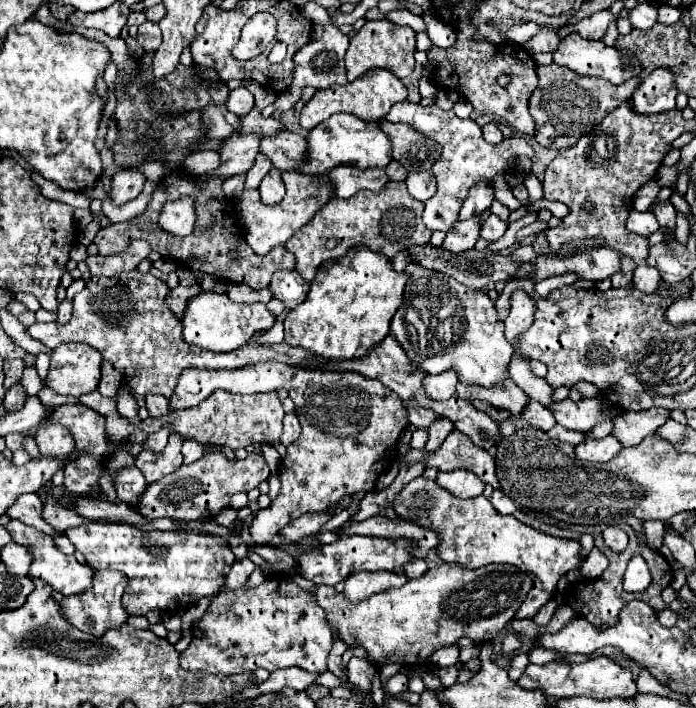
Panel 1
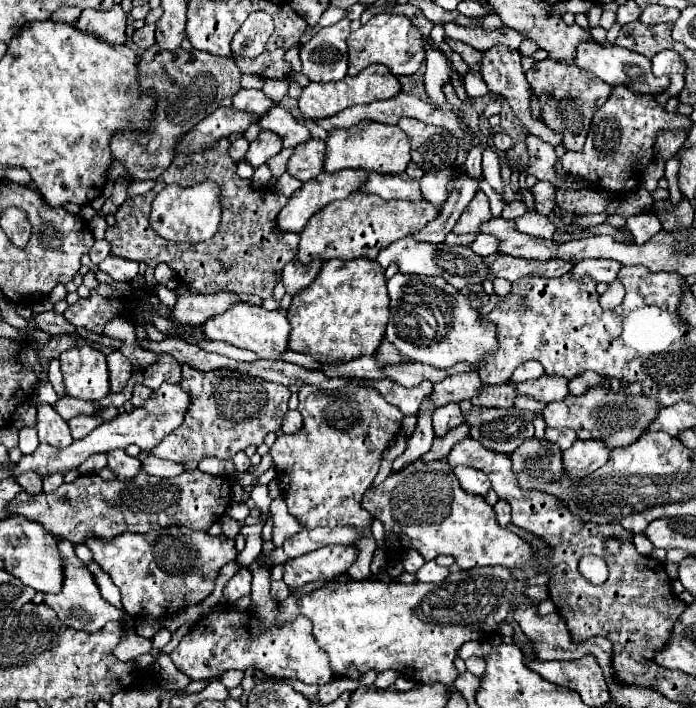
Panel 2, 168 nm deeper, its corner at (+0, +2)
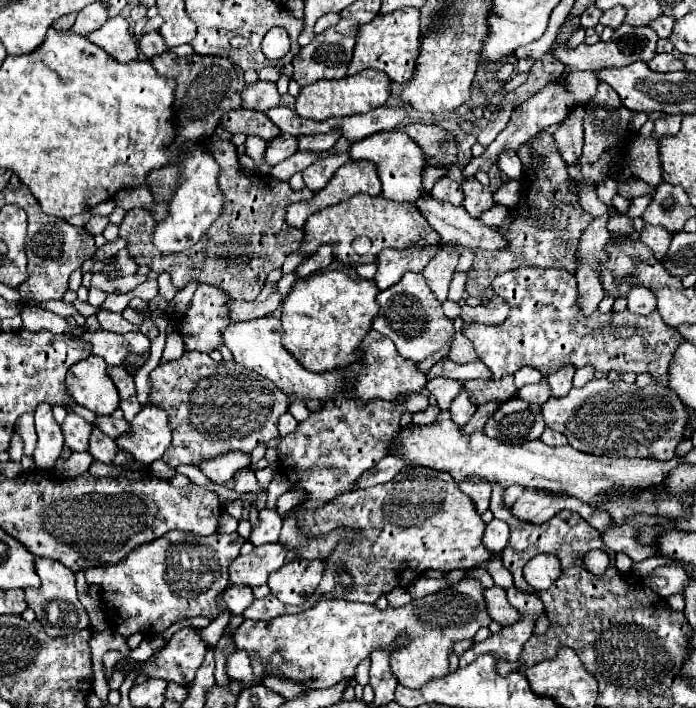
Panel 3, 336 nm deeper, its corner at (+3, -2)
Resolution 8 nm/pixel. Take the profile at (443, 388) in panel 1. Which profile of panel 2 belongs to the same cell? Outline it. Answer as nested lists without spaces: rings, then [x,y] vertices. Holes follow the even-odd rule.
[[[427,399],[427,401],[421,405],[421,409],[419,409],[417,429],[413,431],[411,441],[407,443],[405,453],[399,455],[399,457],[395,459],[395,463],[393,463],[393,469],[395,469],[395,471],[399,471],[399,469],[403,469],[405,465],[417,461],[421,455],[425,455],[425,453],[431,449],[431,441],[433,441],[433,437],[435,437],[433,425],[431,425],[431,415],[433,415],[433,411],[435,411],[433,401]]]

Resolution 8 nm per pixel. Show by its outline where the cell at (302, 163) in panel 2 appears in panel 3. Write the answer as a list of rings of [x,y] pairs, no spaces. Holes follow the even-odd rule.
[[[334,153],[334,155],[328,155],[328,157],[316,159],[316,163],[312,163],[312,167],[306,167],[302,171],[306,187],[314,193],[320,191],[332,179],[336,169],[340,165],[344,165],[346,161],[348,161],[348,153]]]

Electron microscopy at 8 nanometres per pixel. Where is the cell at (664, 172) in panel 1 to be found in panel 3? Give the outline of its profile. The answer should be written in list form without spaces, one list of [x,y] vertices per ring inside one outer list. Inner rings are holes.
[[[643,195],[634,199],[626,215],[630,218],[641,217],[652,200],[651,195]]]

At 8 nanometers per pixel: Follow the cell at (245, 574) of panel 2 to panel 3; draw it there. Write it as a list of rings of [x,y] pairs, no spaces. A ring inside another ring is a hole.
[[[230,585],[230,587],[224,591],[224,599],[226,599],[226,603],[228,603],[228,609],[230,609],[234,615],[242,615],[244,609],[254,601],[252,587],[248,587],[248,585]]]

